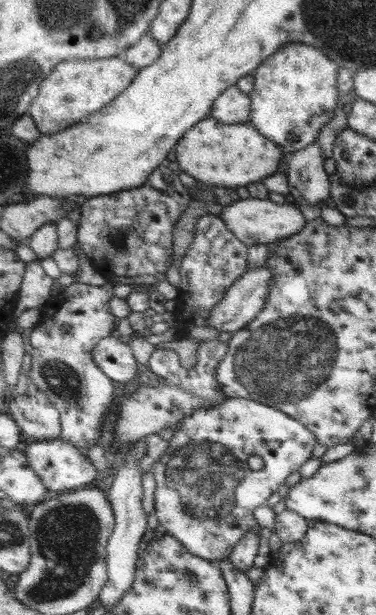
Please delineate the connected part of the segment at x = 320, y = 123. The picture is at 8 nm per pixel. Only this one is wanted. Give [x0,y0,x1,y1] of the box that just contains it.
[249,42,339,158]

